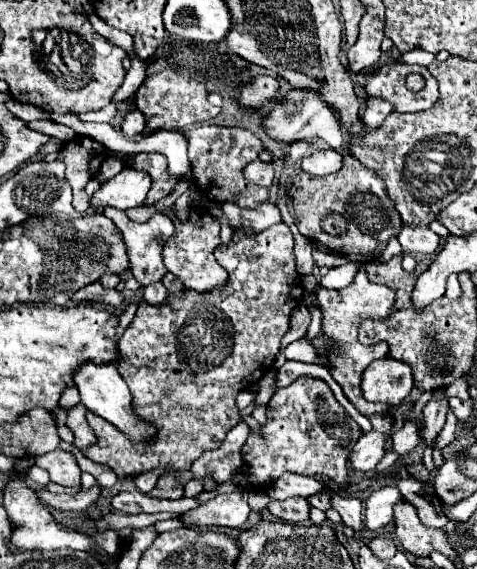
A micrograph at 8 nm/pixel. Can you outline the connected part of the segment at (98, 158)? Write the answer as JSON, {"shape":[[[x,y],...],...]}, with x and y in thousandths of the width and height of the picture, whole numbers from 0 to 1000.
{"shape":[[[155,241],[134,251],[134,262],[122,269],[122,283],[138,290],[138,315],[155,336],[155,364],[164,374],[176,374],[184,360],[180,322],[201,311],[214,286],[235,272],[231,262],[180,262],[176,241]]]}

